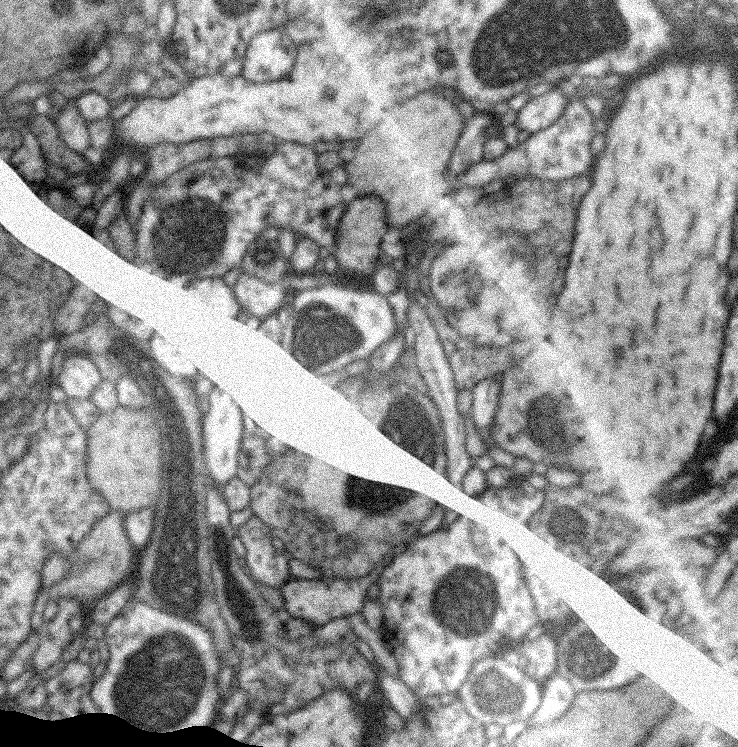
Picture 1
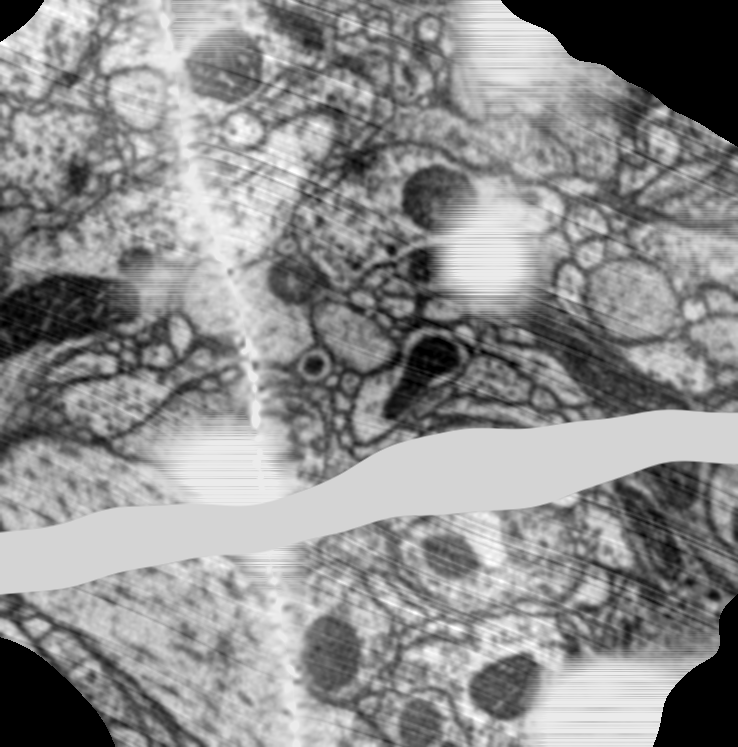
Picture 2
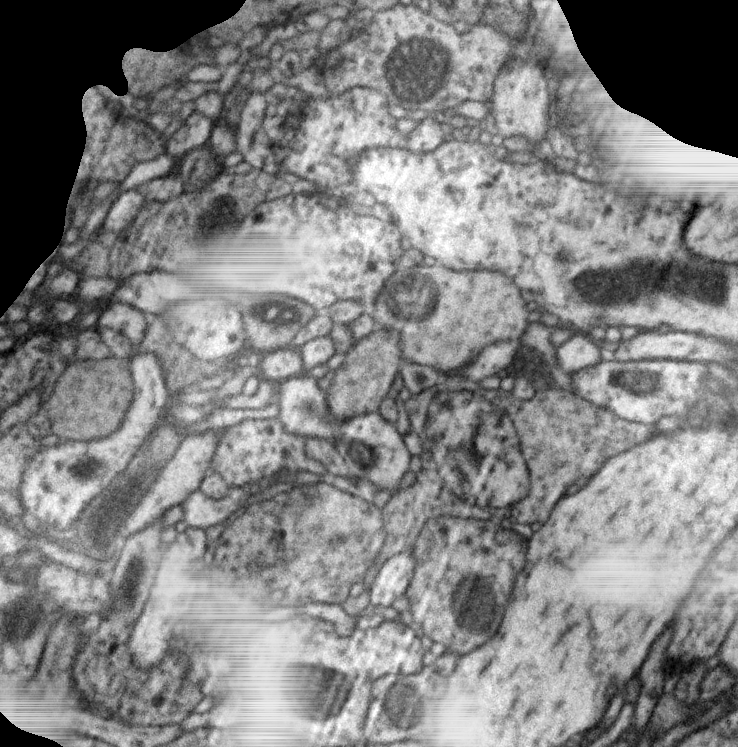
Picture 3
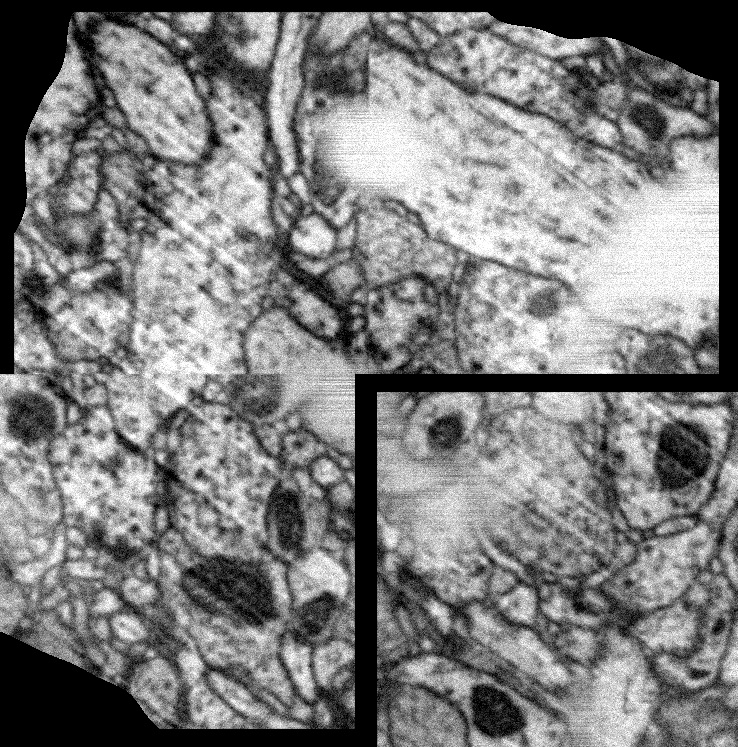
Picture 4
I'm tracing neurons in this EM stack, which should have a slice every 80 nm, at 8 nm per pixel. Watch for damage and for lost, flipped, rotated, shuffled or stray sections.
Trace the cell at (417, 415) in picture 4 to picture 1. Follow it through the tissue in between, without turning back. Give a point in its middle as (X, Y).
(329, 326)

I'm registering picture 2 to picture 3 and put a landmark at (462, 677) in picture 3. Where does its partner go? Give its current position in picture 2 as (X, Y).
(364, 715)

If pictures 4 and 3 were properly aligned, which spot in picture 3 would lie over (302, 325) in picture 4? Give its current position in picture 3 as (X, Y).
(496, 329)

